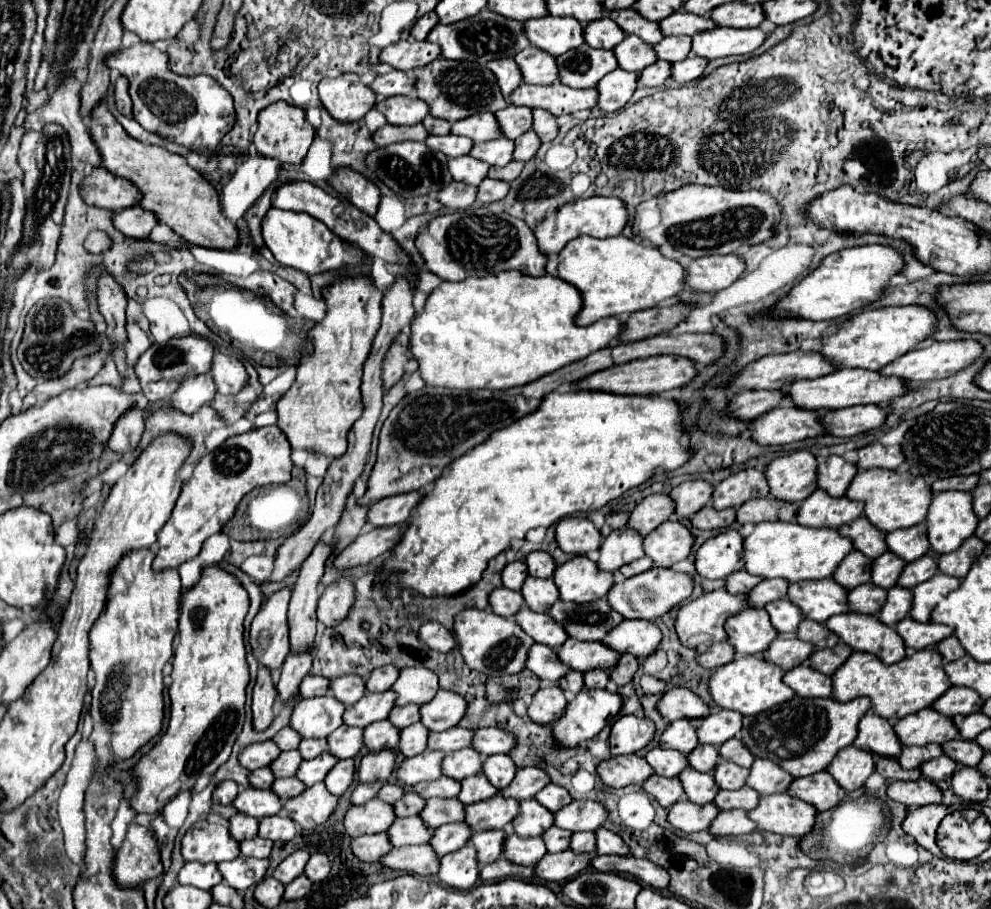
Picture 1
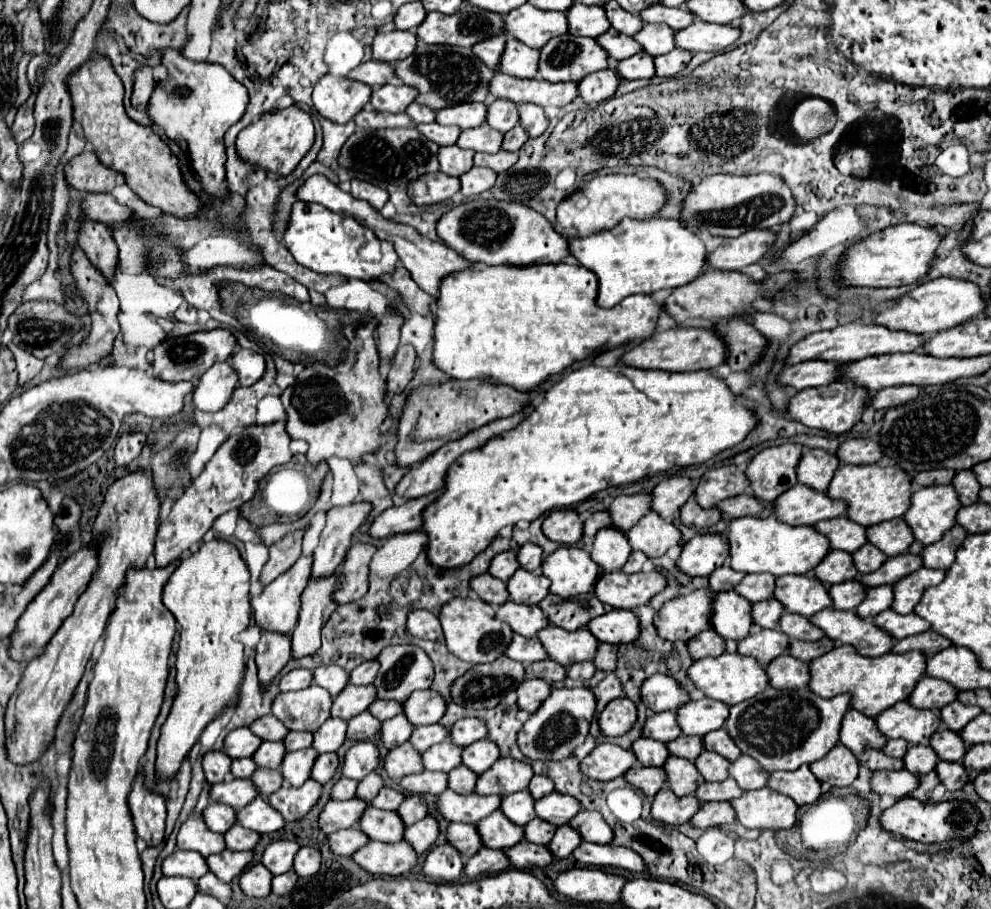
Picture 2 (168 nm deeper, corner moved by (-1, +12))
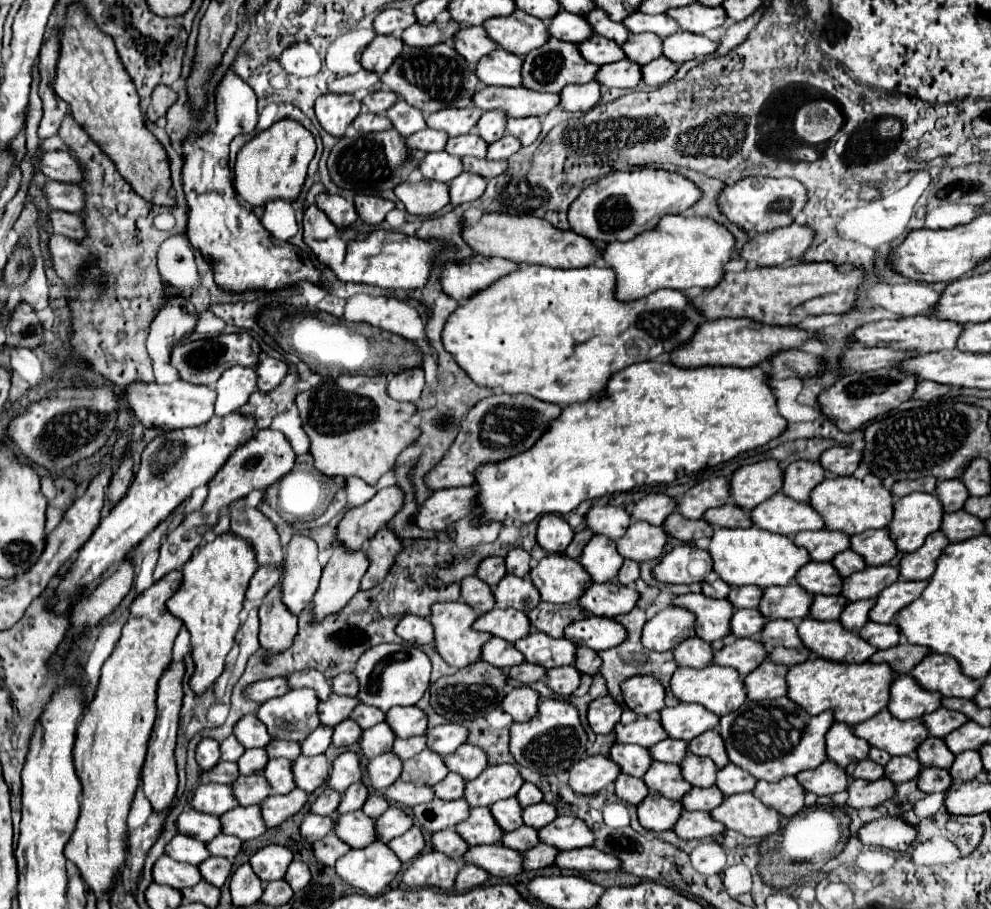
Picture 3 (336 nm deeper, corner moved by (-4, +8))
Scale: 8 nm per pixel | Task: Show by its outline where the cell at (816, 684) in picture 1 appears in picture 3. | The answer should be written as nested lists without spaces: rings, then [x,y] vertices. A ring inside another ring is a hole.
[[[764,660],[764,664],[744,678],[748,700],[774,700],[778,696],[786,696],[786,672],[786,666]]]

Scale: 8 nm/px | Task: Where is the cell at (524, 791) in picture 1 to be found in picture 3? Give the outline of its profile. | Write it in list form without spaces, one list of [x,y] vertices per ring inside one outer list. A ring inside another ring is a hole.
[[[510,764],[488,766],[478,778],[466,782],[464,800],[470,806],[490,806],[498,800],[516,796],[522,784],[524,780],[514,766]]]

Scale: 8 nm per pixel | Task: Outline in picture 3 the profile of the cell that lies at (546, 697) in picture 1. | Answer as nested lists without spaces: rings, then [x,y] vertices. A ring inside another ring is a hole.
[[[518,686],[512,692],[508,692],[500,708],[508,712],[514,718],[514,722],[526,722],[534,718],[538,710],[538,702],[540,702],[538,692],[534,692],[530,686]]]

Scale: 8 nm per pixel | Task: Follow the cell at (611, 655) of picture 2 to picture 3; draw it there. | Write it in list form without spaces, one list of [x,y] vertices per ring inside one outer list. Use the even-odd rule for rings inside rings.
[[[578,646],[574,668],[580,674],[596,674],[598,672],[598,654],[594,650],[590,650],[590,648]]]

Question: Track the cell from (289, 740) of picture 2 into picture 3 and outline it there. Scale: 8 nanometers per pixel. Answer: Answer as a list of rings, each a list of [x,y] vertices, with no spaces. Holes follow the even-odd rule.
[[[270,740],[266,746],[268,758],[288,758],[296,760],[300,756],[298,752],[298,742],[288,742],[288,740]]]

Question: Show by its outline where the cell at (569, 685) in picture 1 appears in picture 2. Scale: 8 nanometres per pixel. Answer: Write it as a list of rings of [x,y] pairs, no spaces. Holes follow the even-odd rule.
[[[543,660],[543,662],[535,662],[531,666],[527,666],[527,674],[547,680],[547,682],[563,682],[567,680],[567,668],[557,664],[555,660]]]

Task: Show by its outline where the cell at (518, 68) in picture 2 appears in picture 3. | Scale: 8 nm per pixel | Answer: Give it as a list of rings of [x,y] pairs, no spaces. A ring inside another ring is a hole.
[[[496,48],[482,56],[476,64],[476,76],[484,86],[520,86],[520,64],[522,58],[510,56],[510,52]]]

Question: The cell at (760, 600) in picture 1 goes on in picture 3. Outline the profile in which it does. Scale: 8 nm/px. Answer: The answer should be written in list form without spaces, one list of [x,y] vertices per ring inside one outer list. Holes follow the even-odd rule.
[[[732,588],[728,594],[728,600],[736,610],[740,608],[756,608],[760,600],[762,588]]]

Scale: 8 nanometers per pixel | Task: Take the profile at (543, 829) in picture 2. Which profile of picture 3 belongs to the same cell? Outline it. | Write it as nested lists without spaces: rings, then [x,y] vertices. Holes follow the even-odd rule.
[[[520,826],[518,830],[506,832],[500,842],[502,842],[506,848],[512,848],[512,846],[526,846],[526,848],[532,848],[534,844],[538,844],[538,834],[536,834],[534,828]]]

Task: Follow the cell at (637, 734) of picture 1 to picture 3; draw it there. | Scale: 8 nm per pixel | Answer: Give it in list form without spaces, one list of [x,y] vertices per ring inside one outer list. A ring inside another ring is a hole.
[[[602,696],[590,702],[586,718],[596,734],[610,734],[614,730],[614,724],[620,722],[620,714],[622,706],[614,698]]]

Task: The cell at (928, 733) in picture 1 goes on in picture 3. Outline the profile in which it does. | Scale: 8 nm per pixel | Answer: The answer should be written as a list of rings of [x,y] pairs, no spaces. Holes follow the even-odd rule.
[[[882,710],[870,720],[854,726],[854,736],[866,740],[870,746],[890,752],[890,756],[914,756],[918,744],[928,738],[926,726],[920,718],[894,720],[890,712]]]

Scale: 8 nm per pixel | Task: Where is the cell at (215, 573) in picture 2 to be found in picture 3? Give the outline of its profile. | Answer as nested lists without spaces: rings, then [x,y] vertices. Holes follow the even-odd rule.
[[[230,532],[220,534],[214,542],[196,550],[184,564],[182,588],[166,602],[168,610],[190,630],[192,658],[196,664],[190,686],[192,690],[198,690],[198,694],[202,694],[224,670],[224,658],[234,646],[234,636],[240,626],[238,614],[242,610],[244,592],[256,570],[258,562],[252,544]]]

